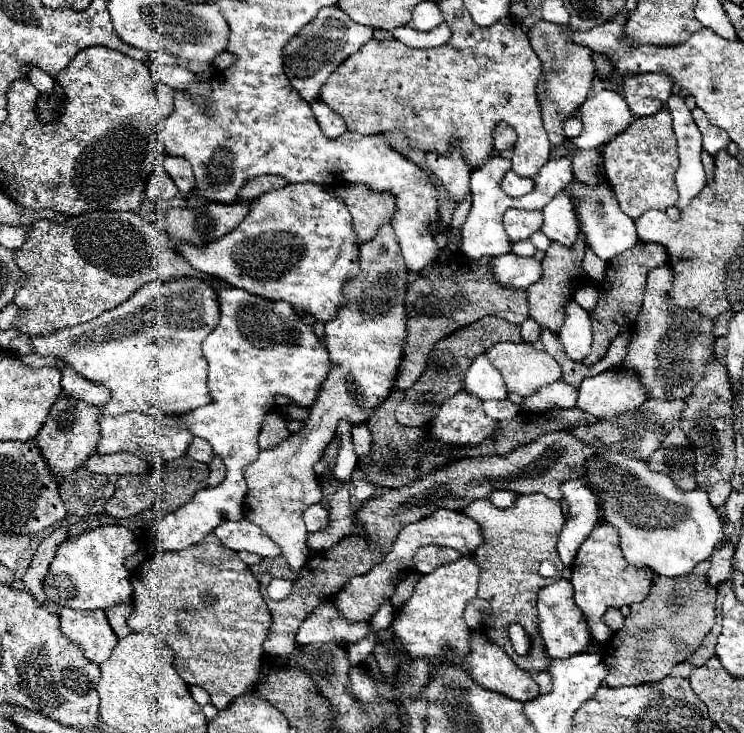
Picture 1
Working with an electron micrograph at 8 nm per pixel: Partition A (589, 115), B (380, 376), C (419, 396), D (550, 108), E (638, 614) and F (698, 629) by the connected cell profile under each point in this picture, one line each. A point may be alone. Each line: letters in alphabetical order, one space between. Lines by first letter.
A
B
C
D
E F

